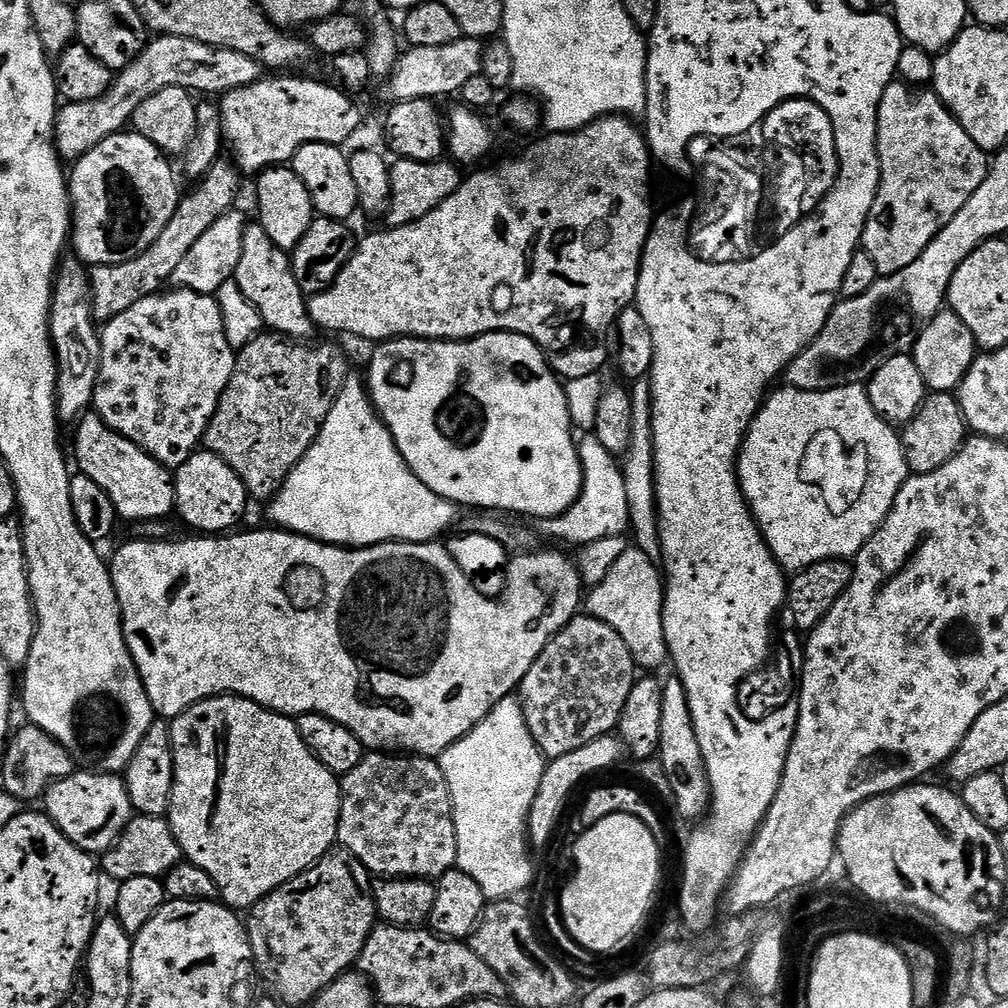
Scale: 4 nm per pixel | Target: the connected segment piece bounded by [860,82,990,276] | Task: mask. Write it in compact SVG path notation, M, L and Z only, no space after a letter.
M890 83L878 106L876 149L880 159L880 185L860 242L863 252L870 254L881 276L893 276L898 274L898 270L906 270L906 266L910 266L910 262L914 262L914 258L918 258L918 254L938 238L942 226L946 226L946 222L950 222L966 202L970 202L974 190L982 186L990 163L989 153L983 152L974 138L962 130L935 91L921 91L924 92L921 96L916 96L916 92L911 84Z

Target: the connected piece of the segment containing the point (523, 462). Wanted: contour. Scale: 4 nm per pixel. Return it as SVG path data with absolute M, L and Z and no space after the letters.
M488 332L485 336L475 336L472 340L419 340L416 336L397 336L394 340L385 340L375 345L376 353L372 356L372 361L368 364L368 376L366 375L366 387L371 399L372 405L376 407L376 413L380 415L384 425L390 430L390 434L394 438L394 442L398 446L398 450L402 454L402 458L406 462L406 466L410 466L410 470L414 470L414 474L418 474L418 478L422 478L422 482L426 482L426 486L430 486L430 490L434 490L434 494L438 494L442 498L452 501L457 506L469 504L472 508L493 508L493 513L508 514L504 512L517 512L520 516L536 516L535 518L547 518L557 516L565 512L570 505L578 499L580 491L583 489L583 466L580 464L580 450L578 447L577 437L574 435L572 419L570 418L570 410L566 406L566 394L564 393L564 384L555 376L553 365L546 357L545 349L539 344L534 343L531 336L523 336L517 332Z

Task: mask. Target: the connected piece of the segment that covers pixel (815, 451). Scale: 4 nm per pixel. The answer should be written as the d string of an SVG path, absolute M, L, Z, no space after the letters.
M846 384L843 388L825 392L807 392L787 386L781 388L781 392L773 391L765 399L760 406L760 413L753 418L752 425L748 427L744 444L740 448L736 475L740 477L740 489L744 492L744 497L748 499L748 507L752 510L752 516L764 536L764 541L768 543L768 549L774 554L774 558L780 563L785 573L795 574L823 560L855 558L862 550L862 546L866 546L868 539L880 529L882 522L890 514L890 510L894 506L894 498L898 498L898 490L908 479L910 473L897 429L893 425L887 424L876 413L868 397L867 387L860 384Z

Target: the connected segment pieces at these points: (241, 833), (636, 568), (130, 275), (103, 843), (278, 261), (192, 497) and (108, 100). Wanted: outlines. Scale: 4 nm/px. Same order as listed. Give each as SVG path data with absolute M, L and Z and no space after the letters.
M211 696L209 700L190 706L180 716L175 717L170 724L172 730L172 753L174 754L174 786L170 794L170 806L166 817L168 825L174 830L174 838L178 838L178 846L183 859L187 863L198 866L214 878L220 891L219 899L233 910L251 909L264 896L269 896L275 888L290 882L307 868L317 864L322 857L333 851L337 843L338 818L340 817L340 780L302 742L302 734L298 730L296 720L284 716L281 712L271 712L270 709L255 704L245 696Z
M629 546L626 554L622 554L622 558L618 558L618 562L614 562L610 574L606 574L606 578L602 578L598 587L587 593L586 612L587 615L598 618L614 630L618 630L618 638L622 638L622 642L626 642L637 669L656 670L652 668L660 668L663 664L669 663L668 643L664 633L664 577L657 561L647 557L639 548Z
M217 162L204 175L203 180L195 185L192 193L185 195L174 210L170 222L166 222L166 230L158 234L158 238L150 247L138 254L138 258L130 258L130 262L121 264L97 264L91 269L88 282L92 287L92 314L97 321L107 322L118 318L122 310L130 310L136 302L147 296L159 293L172 279L174 270L182 263L182 258L193 248L194 242L218 222L227 212L233 211L236 195L240 192L241 173L235 163Z
M77 770L51 784L42 797L42 808L65 838L89 854L104 854L113 849L134 815L123 779L91 770Z
M258 222L245 227L242 240L242 258L238 258L238 270L234 277L236 285L264 319L264 328L289 338L308 338L314 325L308 313L308 300L294 278L289 253L283 252L266 234Z
M197 450L180 468L175 469L176 507L175 511L186 523L200 534L228 534L237 527L250 505L250 497L242 478L234 474L218 454Z
M161 36L149 39L142 54L130 62L130 66L119 69L115 73L112 85L97 100L65 103L56 113L56 150L61 161L75 162L85 156L98 142L115 136L129 127L134 110L150 98L150 94L158 94L158 90L167 88L186 88L193 94L212 94L208 92L233 92L245 88L261 79L262 69L254 58L246 58L246 54L238 54L229 48L215 48L202 42L194 42L190 38L177 36Z

